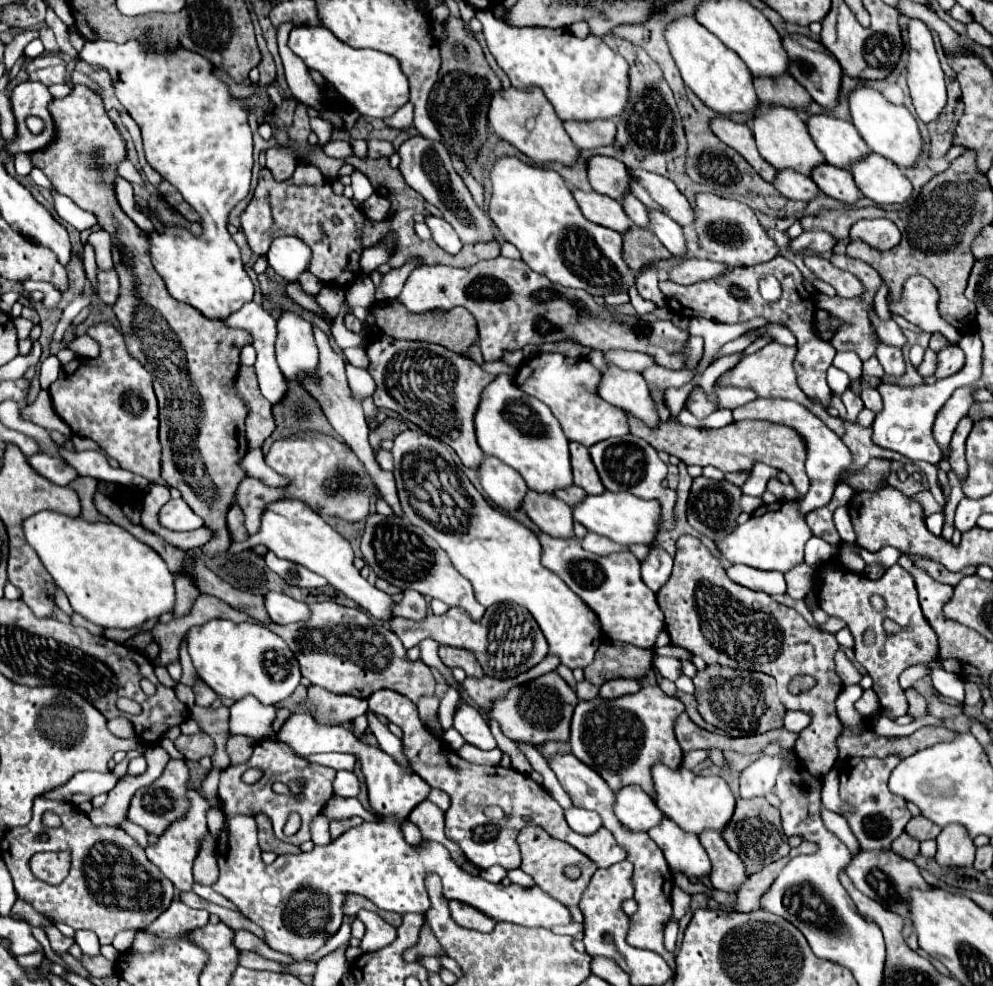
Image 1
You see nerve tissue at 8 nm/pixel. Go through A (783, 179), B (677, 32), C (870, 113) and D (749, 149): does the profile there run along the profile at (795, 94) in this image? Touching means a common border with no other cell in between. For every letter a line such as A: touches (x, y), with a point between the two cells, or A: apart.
A: apart
B: touches (754, 88)
C: apart
D: apart

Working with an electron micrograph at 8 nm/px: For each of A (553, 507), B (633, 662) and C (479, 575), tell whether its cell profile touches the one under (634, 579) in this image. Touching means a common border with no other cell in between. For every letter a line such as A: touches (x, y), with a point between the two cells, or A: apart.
A: touches (554, 536)
B: touches (629, 644)
C: touches (564, 581)

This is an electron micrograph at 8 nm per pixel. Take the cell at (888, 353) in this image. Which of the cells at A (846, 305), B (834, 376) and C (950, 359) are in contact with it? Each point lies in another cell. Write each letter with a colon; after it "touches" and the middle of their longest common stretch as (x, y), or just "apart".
A: touches (875, 343)
B: apart
C: apart

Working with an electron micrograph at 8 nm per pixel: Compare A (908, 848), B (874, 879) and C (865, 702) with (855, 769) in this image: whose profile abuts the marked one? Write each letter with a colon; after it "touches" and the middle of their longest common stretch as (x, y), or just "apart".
A: touches (895, 839)
B: touches (874, 849)
C: apart

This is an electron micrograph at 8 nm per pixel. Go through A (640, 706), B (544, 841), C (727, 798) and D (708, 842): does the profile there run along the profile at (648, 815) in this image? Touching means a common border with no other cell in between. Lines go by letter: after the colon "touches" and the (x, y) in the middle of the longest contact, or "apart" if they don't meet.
A: touches (636, 785)
B: apart
C: touches (656, 806)
D: apart

